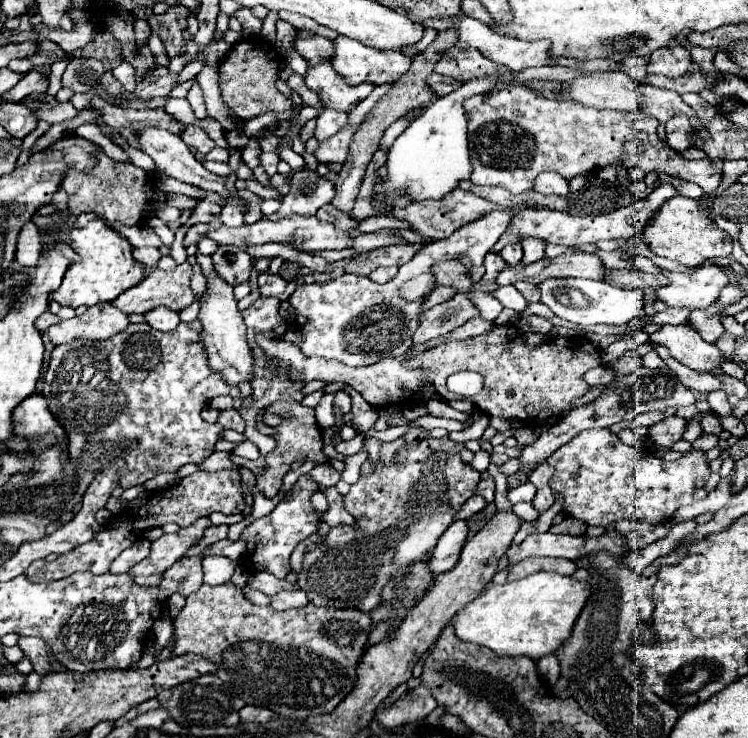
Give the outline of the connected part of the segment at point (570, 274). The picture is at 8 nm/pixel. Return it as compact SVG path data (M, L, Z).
M569 254L557 258L545 258L529 266L509 266L499 272L497 284L513 284L517 280L525 280L531 284L539 284L547 278L591 278L605 280L605 266L597 254Z

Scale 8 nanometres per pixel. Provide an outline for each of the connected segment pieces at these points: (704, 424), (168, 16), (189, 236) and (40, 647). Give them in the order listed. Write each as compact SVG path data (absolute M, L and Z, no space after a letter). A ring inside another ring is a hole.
M711 412L701 420L701 428L705 432L709 432L709 434L721 434L723 432L723 426L721 426L719 418L715 414L711 414Z
M185 6L169 8L161 16L149 16L151 32L161 38L169 58L183 54L183 32L187 30L187 16L189 10Z
M215 220L215 222L211 222L211 224L195 224L189 228L189 232L185 234L185 240L183 240L183 244L185 244L185 248L187 246L191 246L191 244L197 244L201 237L203 237L207 232L218 229L221 226L221 222L219 220Z
M21 636L19 638L19 644L17 644L25 656L31 658L33 662L33 668L37 674L45 676L51 672L51 664L49 664L49 652L47 652L47 646L45 642L41 642L41 638L33 638L33 636Z

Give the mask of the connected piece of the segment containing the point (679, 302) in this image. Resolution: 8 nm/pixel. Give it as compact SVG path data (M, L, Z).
M705 262L701 268L693 270L691 274L681 272L667 272L669 278L667 286L657 290L661 302L669 308L707 308L719 300L721 290L731 282L729 276L715 264Z

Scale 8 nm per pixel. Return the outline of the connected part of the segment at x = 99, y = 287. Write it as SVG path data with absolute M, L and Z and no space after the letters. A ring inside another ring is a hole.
M91 220L85 228L75 228L65 234L65 240L71 248L81 256L79 262L71 264L63 276L63 284L49 298L59 302L61 306L79 308L79 306L95 306L99 302L111 302L121 292L133 288L141 278L145 278L143 264L131 256L131 244L121 234L115 232L105 220Z

